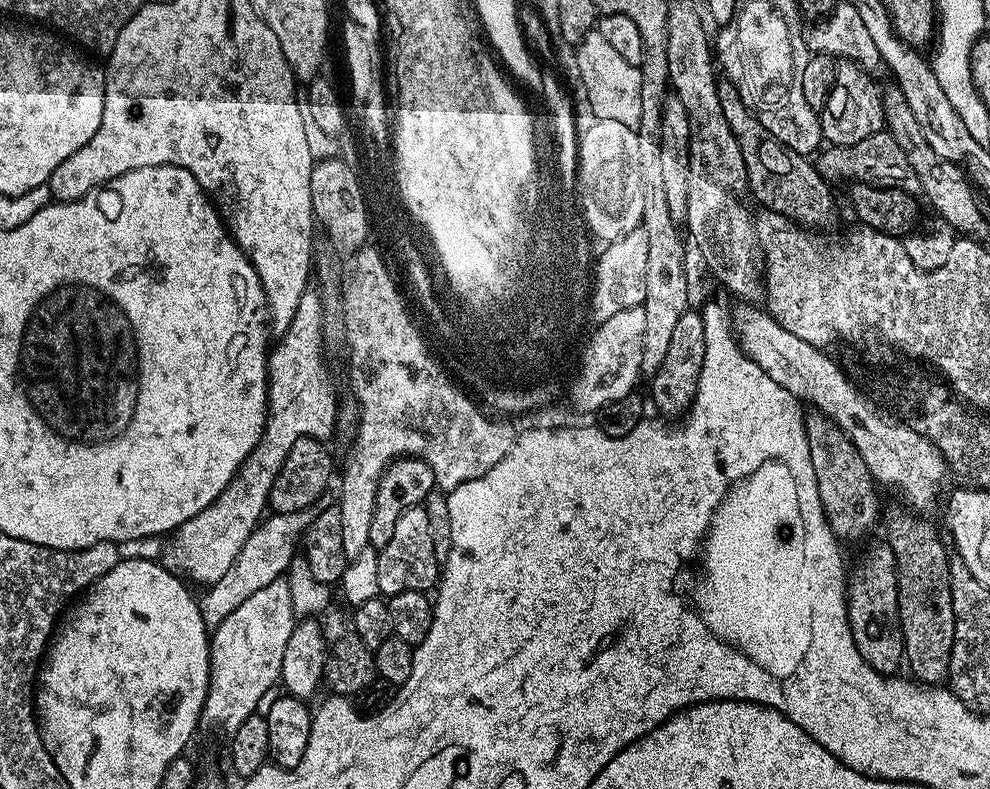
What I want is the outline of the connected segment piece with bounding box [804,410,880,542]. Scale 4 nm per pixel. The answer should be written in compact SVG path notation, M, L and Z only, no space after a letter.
M815 410L804 417L806 438L810 442L810 463L814 465L814 474L818 478L818 498L822 502L824 517L832 528L837 541L860 540L876 524L880 516L880 496L878 485L873 480L862 454L846 438L846 434L829 416Z

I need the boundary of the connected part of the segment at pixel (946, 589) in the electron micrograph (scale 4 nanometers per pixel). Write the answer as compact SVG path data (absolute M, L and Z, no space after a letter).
M903 510L904 512L896 512L888 520L888 544L887 551L894 554L896 559L896 581L898 582L898 606L900 607L900 629L904 635L904 660L906 668L908 668L913 677L919 683L925 686L940 686L948 679L948 663L950 662L950 654L954 646L954 610L952 609L952 566L950 563L950 552L944 549L944 544L940 541L940 536L936 533L935 528L926 520L923 520L923 515L917 514L912 510Z

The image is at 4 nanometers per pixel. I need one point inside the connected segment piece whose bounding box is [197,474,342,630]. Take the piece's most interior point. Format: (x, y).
(266, 556)

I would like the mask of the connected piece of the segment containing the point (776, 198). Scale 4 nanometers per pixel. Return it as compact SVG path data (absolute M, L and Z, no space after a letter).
M727 78L716 81L718 102L722 102L722 114L730 122L734 138L738 138L738 150L742 150L742 162L746 162L748 175L747 191L757 200L757 205L770 208L773 212L787 216L801 225L820 224L832 212L832 192L829 181L820 175L815 163L807 155L786 147L770 134L748 111L738 90Z

